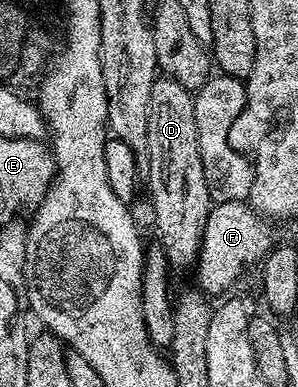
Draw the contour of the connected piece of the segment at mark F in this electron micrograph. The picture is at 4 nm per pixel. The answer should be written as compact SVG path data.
M250 202L215 203L205 221L203 244L199 247L197 266L194 268L199 278L198 290L207 297L229 290L250 263L262 260L271 250L276 239L275 231L270 226L274 227Z

